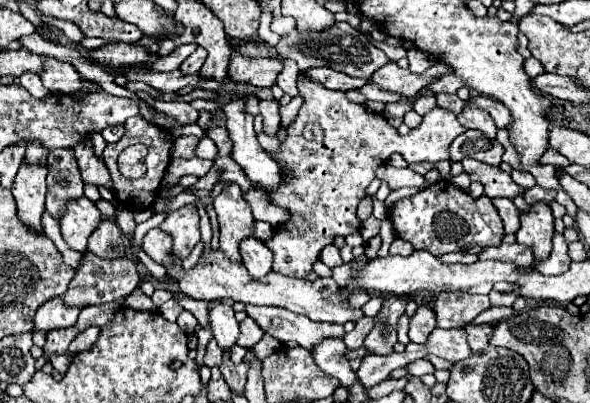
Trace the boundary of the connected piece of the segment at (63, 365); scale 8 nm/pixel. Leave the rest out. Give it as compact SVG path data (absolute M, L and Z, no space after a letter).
M69 353L60 355L55 354L55 359L53 359L52 366L55 370L64 375L67 372L71 361L73 361L73 355L70 356Z

